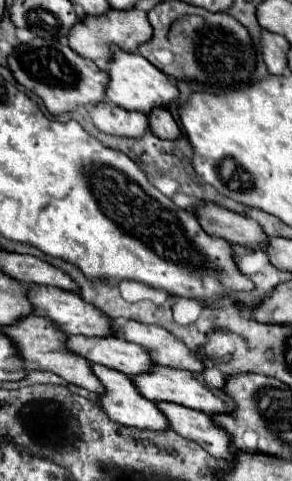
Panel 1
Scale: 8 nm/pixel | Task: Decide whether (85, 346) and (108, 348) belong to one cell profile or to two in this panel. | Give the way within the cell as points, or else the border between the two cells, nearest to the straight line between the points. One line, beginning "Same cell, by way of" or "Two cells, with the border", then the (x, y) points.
Same cell, by way of (97, 343)

